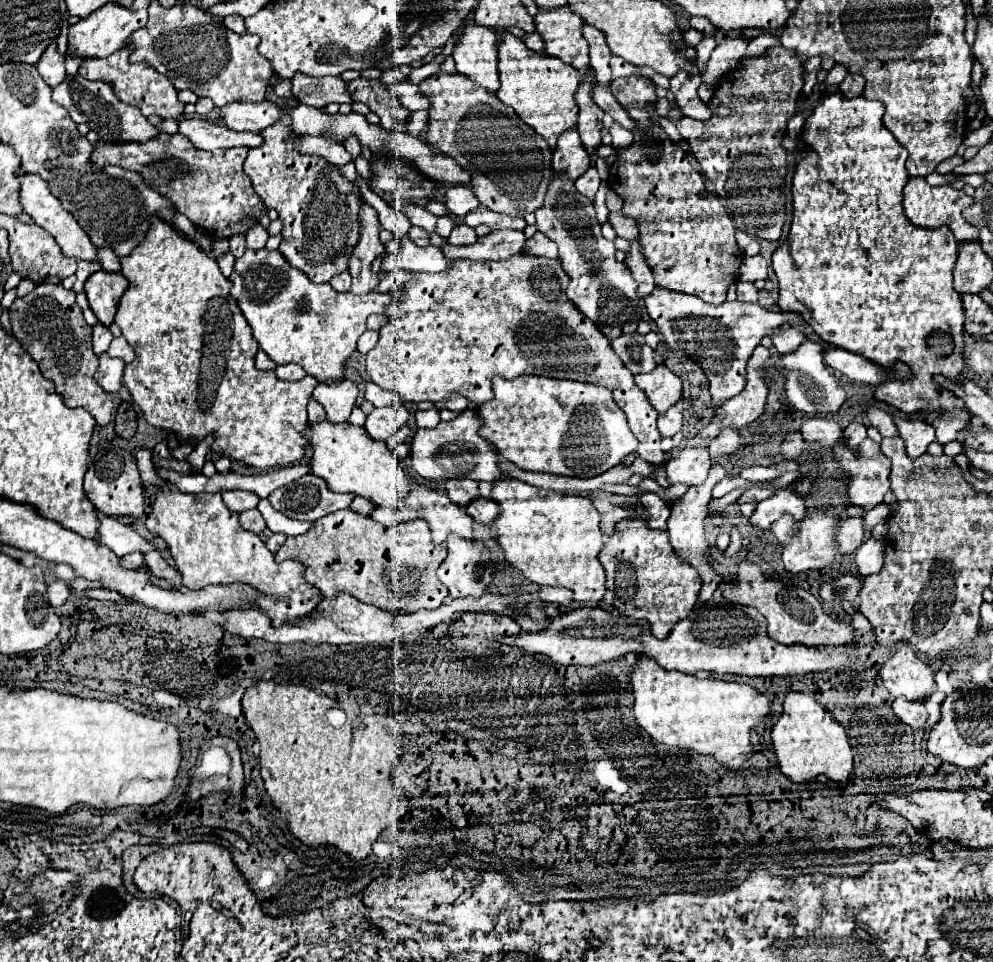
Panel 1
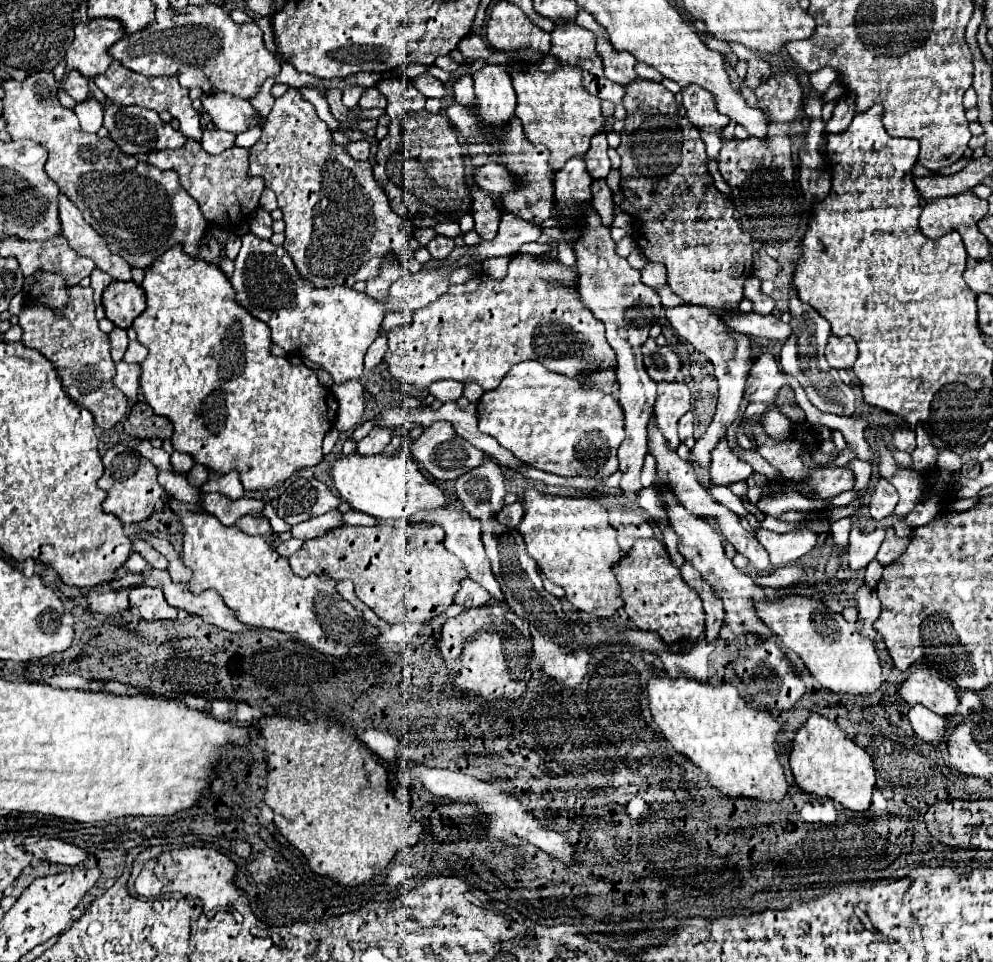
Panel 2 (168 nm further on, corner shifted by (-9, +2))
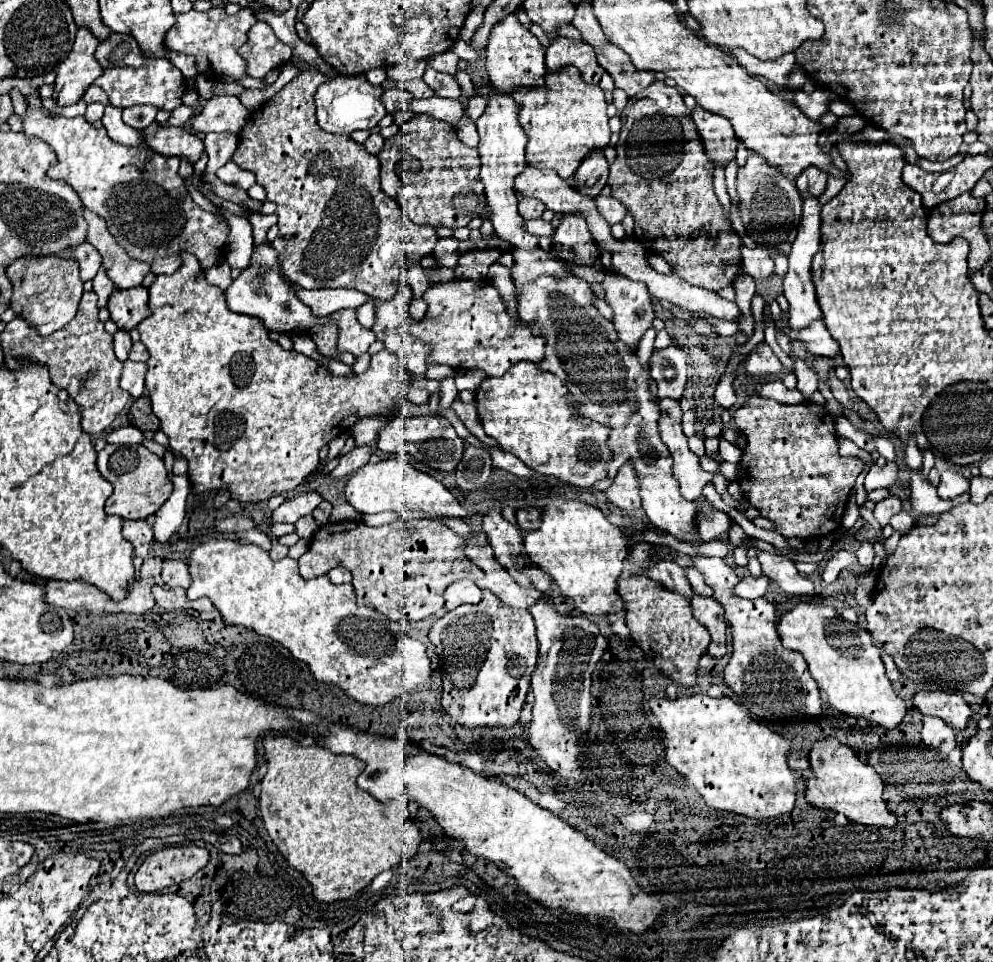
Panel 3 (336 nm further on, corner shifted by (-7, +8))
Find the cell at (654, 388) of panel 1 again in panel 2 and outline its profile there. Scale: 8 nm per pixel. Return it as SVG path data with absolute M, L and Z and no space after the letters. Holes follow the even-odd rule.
M658 383L654 417L670 449L678 449L682 443L678 437L678 419L690 411L690 407L690 389L686 383Z

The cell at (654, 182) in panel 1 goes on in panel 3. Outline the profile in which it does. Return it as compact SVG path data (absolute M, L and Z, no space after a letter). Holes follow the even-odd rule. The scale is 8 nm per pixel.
M654 81L652 87L646 89L646 97L636 97L634 107L636 115L632 113L632 99L622 109L622 143L616 147L618 157L610 165L610 185L612 195L634 215L636 227L634 237L644 245L646 251L658 253L666 259L666 263L672 267L672 273L688 281L690 285L704 287L710 291L720 291L724 287L730 287L736 275L742 269L742 241L732 229L730 221L724 217L722 205L716 197L713 186L714 163L704 155L704 143L700 143L700 135L696 131L696 125L692 123L692 117L670 117L660 115L660 105L656 107L650 99L682 99L682 95L664 83ZM628 135L682 135L682 143L634 143L634 147L628 147Z

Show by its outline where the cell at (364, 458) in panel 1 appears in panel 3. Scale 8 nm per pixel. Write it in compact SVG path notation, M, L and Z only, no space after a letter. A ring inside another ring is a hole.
M388 457L378 463L366 463L360 471L352 473L346 481L346 501L358 513L380 511L416 511L428 517L466 517L468 511L456 501L456 497L430 475L416 471L402 457Z

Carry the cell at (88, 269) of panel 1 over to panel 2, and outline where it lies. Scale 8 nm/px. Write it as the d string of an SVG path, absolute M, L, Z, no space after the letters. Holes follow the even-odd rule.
M94 269L94 275L90 275L90 279L92 279L92 289L94 289L94 303L100 305L102 303L102 293L112 283L112 279L106 273L102 273L100 269Z

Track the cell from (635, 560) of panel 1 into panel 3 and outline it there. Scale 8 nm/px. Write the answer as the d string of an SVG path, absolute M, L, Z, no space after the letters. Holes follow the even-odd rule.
M622 575L616 581L616 591L626 603L626 625L640 649L650 655L656 667L674 681L690 687L696 683L696 665L710 643L708 629L700 625L690 609L690 601L674 595L668 587L660 587L648 575Z

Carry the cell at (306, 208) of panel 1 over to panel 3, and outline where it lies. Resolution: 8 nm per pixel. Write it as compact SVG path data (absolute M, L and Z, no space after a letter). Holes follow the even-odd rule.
M306 69L302 71L298 77L294 77L288 85L284 85L270 101L266 101L260 109L256 109L248 123L242 129L242 143L238 147L238 151L234 153L234 161L240 169L252 171L256 175L256 183L260 183L266 193L268 193L268 201L274 201L278 205L276 215L278 215L278 237L274 239L274 249L280 253L280 263L282 263L282 273L294 283L300 285L304 289L322 289L322 287L348 287L348 289L358 289L370 297L376 299L392 299L392 295L396 293L396 283L400 283L404 271L408 269L408 265L418 263L424 255L430 255L434 251L434 243L438 239L438 235L434 233L432 227L422 227L422 225L414 225L408 215L404 215L404 211L400 211L400 205L388 197L382 187L380 187L380 163L376 155L370 155L360 143L352 141L348 135L332 135L326 131L320 131L320 125L316 123L316 111L312 107L314 103L314 93L318 89L320 83L324 83L326 77L322 73L318 73L316 69Z

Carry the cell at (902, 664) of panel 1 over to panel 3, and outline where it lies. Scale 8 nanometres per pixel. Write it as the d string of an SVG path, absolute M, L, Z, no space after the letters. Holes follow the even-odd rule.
M918 691L914 693L914 707L924 715L934 715L954 729L964 729L972 717L970 705L954 691Z

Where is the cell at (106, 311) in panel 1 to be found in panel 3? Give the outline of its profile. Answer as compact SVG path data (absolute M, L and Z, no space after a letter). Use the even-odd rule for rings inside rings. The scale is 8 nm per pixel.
M142 285L128 291L116 289L108 299L108 311L110 319L118 325L118 329L130 331L150 315L148 289Z

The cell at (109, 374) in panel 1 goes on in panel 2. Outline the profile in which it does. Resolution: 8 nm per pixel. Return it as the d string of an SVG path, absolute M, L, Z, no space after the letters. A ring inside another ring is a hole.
M126 361L116 363L116 377L114 377L114 385L130 399L136 401L138 397L138 387L140 387L140 365L130 365Z

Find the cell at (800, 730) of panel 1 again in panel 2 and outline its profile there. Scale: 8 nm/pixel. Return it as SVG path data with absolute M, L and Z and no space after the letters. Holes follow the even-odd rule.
M812 713L804 727L800 727L800 731L796 733L790 767L796 785L806 793L830 797L850 811L866 811L872 803L876 775L870 755L856 743L852 743L852 739L848 739L834 721L828 721L818 713Z

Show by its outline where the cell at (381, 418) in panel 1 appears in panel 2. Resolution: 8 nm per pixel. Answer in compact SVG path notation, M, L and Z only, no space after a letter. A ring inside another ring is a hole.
M374 427L360 443L356 443L356 453L358 455L378 455L390 443L390 439L392 439L390 429Z

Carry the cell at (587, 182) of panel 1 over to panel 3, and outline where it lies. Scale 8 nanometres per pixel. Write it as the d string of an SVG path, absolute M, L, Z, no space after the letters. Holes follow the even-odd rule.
M596 195L596 199L594 199L594 203L596 203L596 207L598 207L598 211L600 211L600 215L610 223L610 225L616 225L616 223L622 223L622 219L624 219L624 213L626 213L626 207L620 203L620 201L616 201L614 197L606 197L606 195Z

